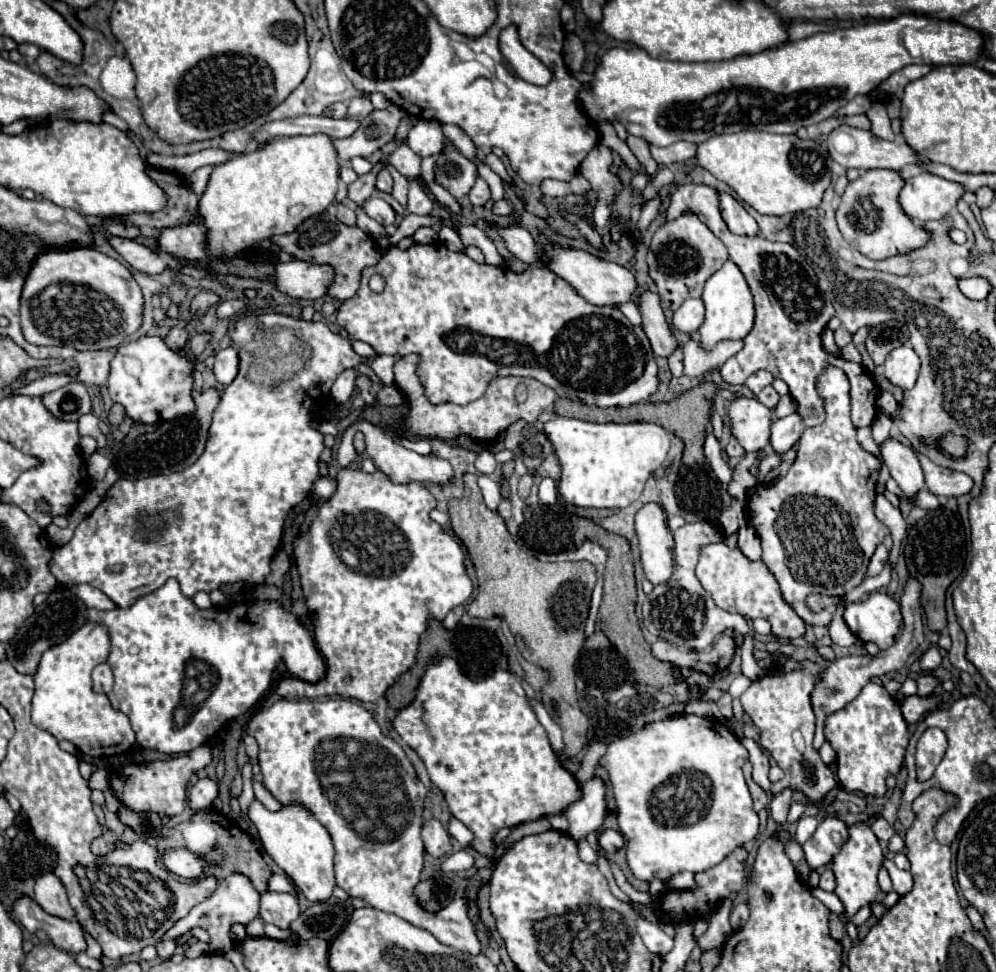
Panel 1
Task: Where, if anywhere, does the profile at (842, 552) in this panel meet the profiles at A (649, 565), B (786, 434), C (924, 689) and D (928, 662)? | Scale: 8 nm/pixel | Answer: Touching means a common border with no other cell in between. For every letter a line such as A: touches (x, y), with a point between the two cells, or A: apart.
A: apart
B: touches (800, 436)
C: apart
D: apart

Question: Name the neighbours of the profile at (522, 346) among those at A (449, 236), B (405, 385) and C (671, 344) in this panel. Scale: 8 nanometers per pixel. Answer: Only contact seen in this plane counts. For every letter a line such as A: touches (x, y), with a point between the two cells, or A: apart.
A: touches (449, 248)
B: touches (476, 398)
C: touches (649, 342)

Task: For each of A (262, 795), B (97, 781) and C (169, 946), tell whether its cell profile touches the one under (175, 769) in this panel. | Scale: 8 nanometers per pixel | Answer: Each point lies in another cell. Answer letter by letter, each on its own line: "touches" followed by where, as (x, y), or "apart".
A: apart
B: touches (109, 780)
C: apart

